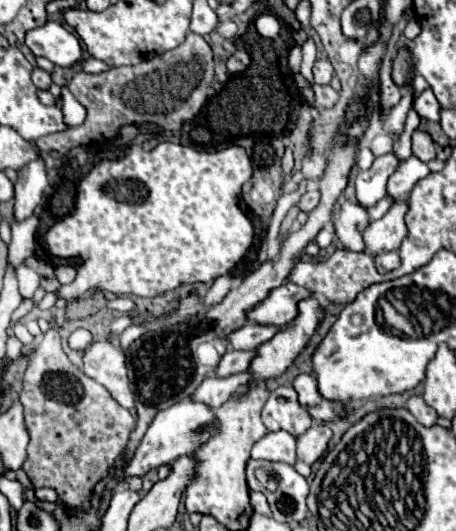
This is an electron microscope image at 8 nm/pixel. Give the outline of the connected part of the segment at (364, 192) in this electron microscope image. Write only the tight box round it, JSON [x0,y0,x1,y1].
[356,153,400,209]

